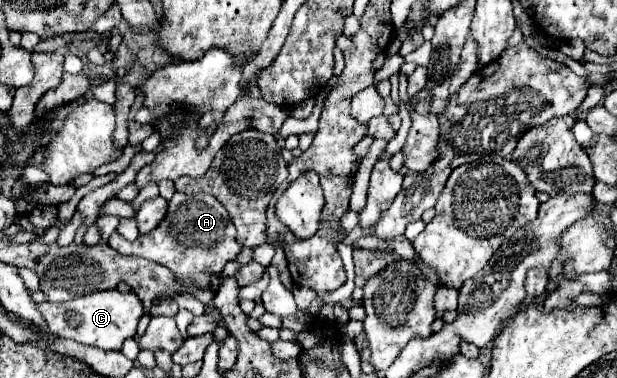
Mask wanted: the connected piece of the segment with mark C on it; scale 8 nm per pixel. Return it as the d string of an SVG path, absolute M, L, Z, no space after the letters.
M94 291L92 295L82 295L64 303L42 303L38 305L44 315L48 329L64 339L74 339L82 345L92 345L98 349L120 349L122 343L136 335L140 317L144 315L142 303L136 293L122 291Z

